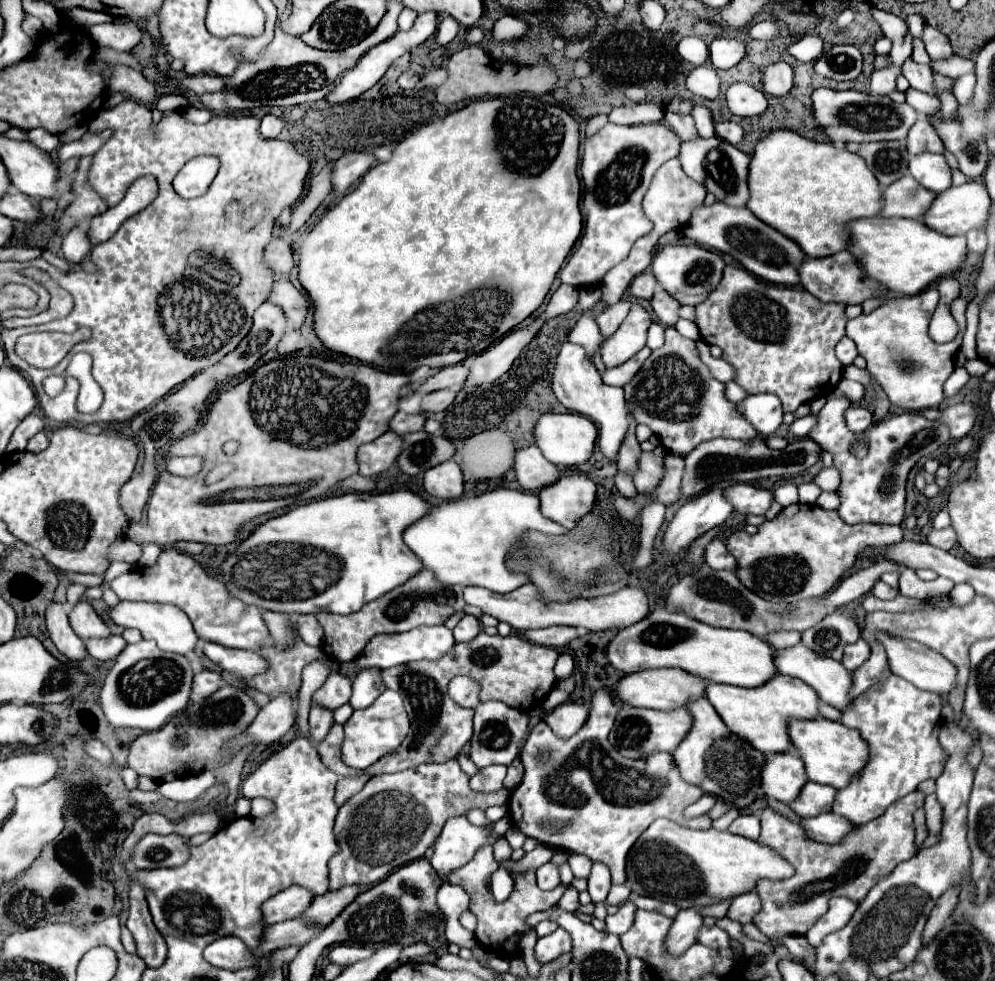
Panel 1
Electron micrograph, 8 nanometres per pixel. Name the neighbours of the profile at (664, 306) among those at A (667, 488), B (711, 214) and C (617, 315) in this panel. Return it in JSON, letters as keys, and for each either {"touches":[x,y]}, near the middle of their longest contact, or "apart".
{"A":"apart","B":"apart","C":"apart"}

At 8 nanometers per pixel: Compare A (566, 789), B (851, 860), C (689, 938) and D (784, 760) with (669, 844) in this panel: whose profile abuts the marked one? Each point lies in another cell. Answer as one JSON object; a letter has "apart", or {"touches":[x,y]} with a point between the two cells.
{"A":{"touches":[649,826]},"B":{"touches":[782,858]},"C":{"touches":[690,907]},"D":"apart"}

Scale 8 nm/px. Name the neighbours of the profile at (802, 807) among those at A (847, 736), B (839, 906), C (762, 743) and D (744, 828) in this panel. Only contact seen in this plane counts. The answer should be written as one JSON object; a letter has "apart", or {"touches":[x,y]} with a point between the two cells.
{"A":{"touches":[823,784]},"B":"apart","C":"apart","D":"apart"}

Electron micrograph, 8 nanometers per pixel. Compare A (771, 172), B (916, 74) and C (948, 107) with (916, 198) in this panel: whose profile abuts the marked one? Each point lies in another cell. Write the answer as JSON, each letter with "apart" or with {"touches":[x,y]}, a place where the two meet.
{"A":{"touches":[881,201]},"B":"apart","C":"apart"}

